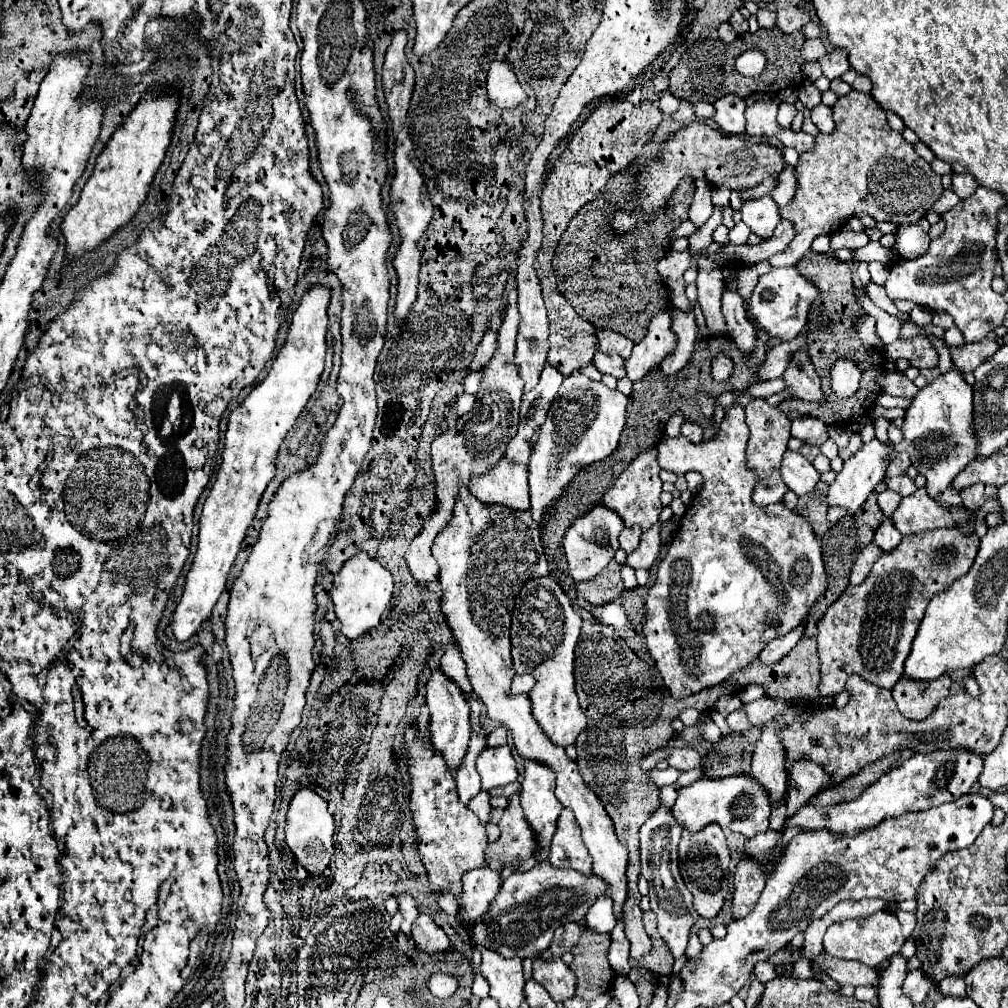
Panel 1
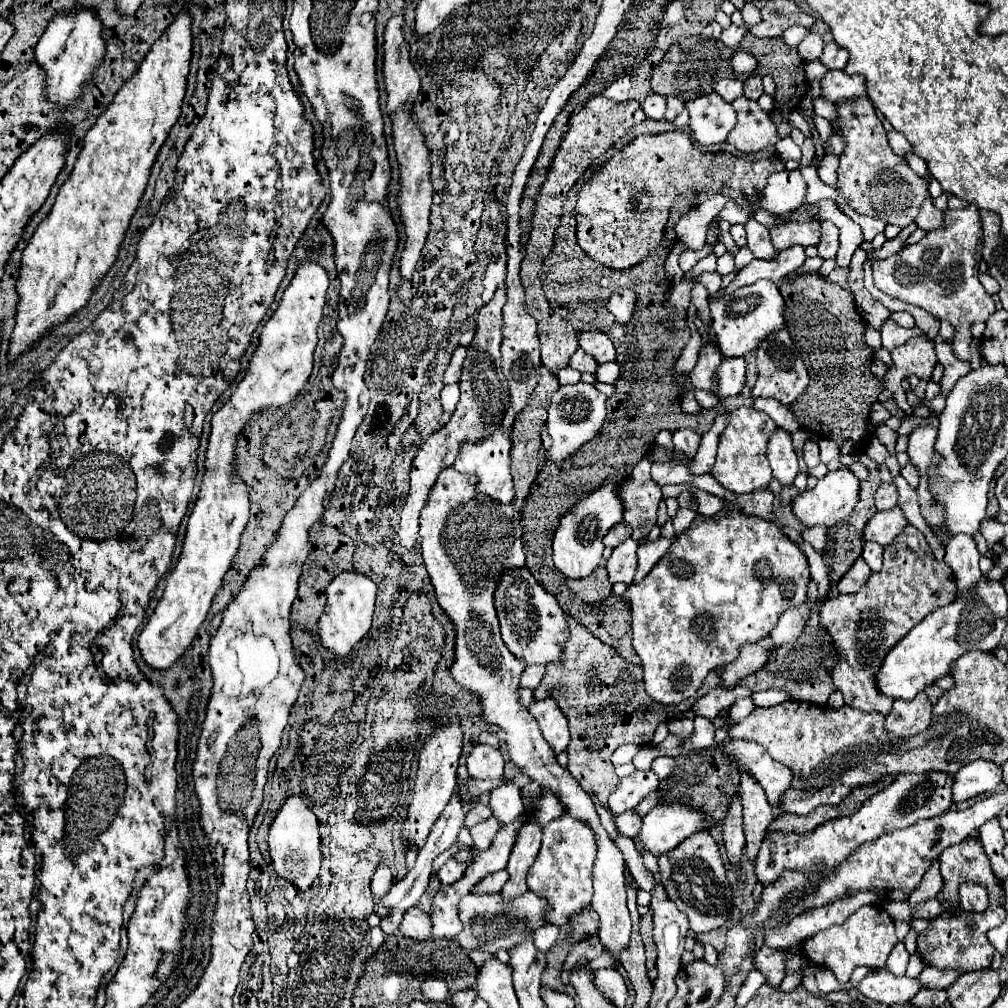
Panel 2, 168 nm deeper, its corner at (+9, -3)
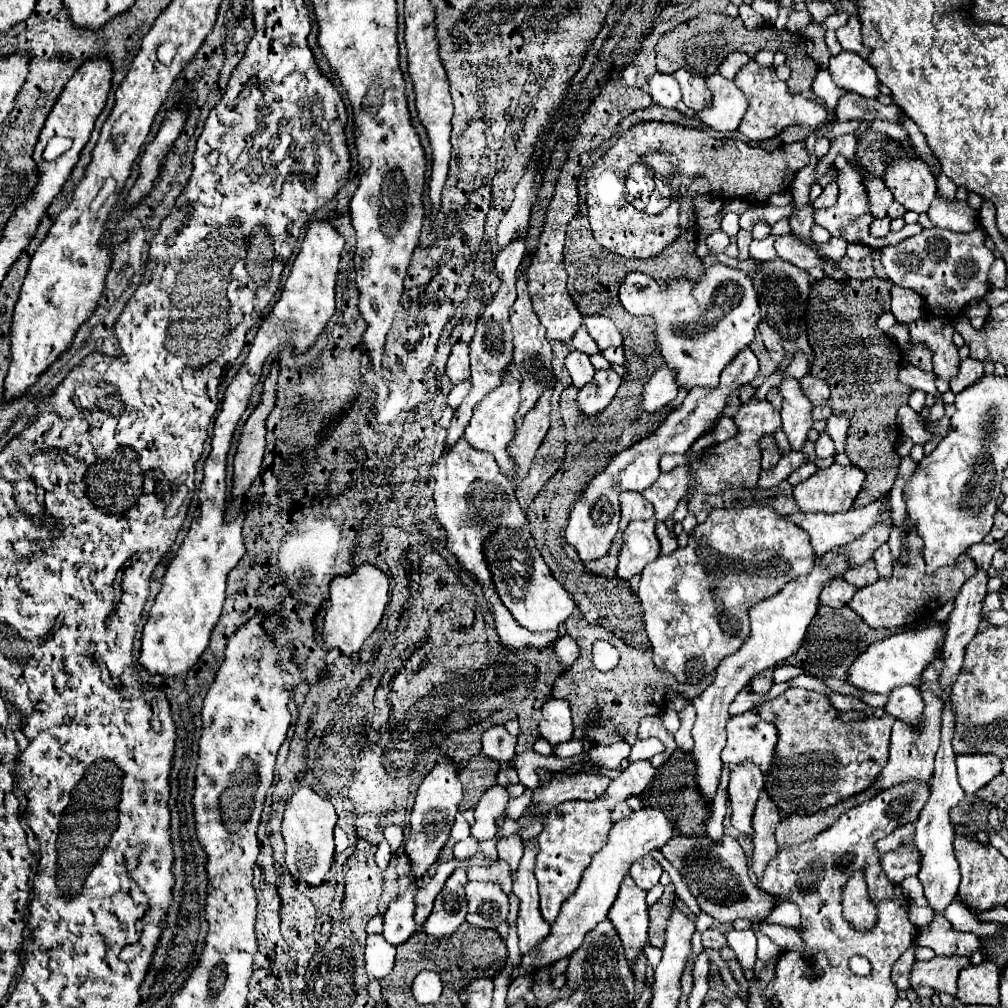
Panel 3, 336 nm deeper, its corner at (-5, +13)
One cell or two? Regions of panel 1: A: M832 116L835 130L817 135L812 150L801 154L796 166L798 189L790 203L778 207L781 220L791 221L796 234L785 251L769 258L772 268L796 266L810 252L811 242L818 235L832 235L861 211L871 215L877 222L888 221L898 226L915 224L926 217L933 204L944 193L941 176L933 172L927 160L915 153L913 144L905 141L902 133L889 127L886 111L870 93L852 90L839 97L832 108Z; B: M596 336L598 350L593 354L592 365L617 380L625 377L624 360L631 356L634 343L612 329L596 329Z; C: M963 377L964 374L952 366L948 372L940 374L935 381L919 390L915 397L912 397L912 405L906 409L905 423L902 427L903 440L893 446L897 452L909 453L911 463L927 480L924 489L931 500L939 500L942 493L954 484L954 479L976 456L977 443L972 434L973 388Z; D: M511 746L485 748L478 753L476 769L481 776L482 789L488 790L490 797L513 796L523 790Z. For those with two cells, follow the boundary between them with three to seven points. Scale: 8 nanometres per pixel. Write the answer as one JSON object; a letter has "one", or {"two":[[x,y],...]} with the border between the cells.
{"A":"one","B":{"two":[[597,350],[607,353],[614,352],[624,359]]},"C":"one","D":{"two":[[520,779],[517,778],[488,790]]}}

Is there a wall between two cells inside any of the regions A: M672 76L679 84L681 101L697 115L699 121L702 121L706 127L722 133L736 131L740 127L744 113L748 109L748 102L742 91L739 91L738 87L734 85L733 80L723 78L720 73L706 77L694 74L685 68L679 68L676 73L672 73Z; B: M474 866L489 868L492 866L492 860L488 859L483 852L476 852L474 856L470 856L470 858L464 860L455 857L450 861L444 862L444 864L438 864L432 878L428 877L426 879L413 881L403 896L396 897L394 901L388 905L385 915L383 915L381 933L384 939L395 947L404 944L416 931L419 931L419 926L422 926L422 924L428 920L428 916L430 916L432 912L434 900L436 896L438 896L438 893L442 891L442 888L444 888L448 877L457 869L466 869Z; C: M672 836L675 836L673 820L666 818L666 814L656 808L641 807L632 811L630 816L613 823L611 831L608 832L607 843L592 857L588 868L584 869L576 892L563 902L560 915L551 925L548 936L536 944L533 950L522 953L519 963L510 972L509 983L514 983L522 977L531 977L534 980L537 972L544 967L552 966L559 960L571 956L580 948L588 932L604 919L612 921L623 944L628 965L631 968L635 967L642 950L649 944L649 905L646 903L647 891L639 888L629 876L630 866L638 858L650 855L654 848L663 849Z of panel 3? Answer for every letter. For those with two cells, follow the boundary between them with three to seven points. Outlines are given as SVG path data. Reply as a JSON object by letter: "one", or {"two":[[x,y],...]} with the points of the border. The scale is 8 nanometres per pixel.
{"A":{"two":[[707,77],[706,84],[712,95],[711,103],[704,107],[697,115]]},"B":{"two":[[426,879],[415,893],[414,899],[413,920],[419,925]]},"C":{"two":[[628,875],[619,883],[615,900],[607,912],[607,918]]}}

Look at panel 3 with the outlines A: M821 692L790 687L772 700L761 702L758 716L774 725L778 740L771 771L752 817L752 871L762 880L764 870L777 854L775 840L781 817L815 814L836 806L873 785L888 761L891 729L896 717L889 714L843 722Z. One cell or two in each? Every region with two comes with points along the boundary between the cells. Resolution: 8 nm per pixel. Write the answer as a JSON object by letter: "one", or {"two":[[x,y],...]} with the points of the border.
{"A":{"two":[[763,789],[773,801],[781,816]]}}

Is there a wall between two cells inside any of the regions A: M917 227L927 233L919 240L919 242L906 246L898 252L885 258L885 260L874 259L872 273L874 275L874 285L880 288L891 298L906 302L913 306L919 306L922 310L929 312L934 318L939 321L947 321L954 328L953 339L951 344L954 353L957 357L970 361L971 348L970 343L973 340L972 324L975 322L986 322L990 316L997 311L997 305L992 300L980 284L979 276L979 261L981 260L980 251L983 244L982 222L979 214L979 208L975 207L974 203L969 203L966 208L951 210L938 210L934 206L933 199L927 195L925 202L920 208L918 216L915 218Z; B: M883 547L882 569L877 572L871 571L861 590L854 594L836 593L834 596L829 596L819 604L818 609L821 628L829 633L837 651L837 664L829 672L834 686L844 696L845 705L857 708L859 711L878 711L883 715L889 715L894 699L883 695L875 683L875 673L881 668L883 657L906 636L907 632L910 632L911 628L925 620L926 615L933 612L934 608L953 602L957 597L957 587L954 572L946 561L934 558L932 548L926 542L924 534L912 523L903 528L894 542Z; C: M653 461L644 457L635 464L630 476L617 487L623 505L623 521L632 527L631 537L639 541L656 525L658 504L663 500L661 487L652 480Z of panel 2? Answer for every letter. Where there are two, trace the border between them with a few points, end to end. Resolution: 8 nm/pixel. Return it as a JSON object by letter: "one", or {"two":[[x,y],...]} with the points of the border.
{"A":{"two":[[943,211],[943,222],[940,226],[927,232]]},"B":"one","C":"one"}

